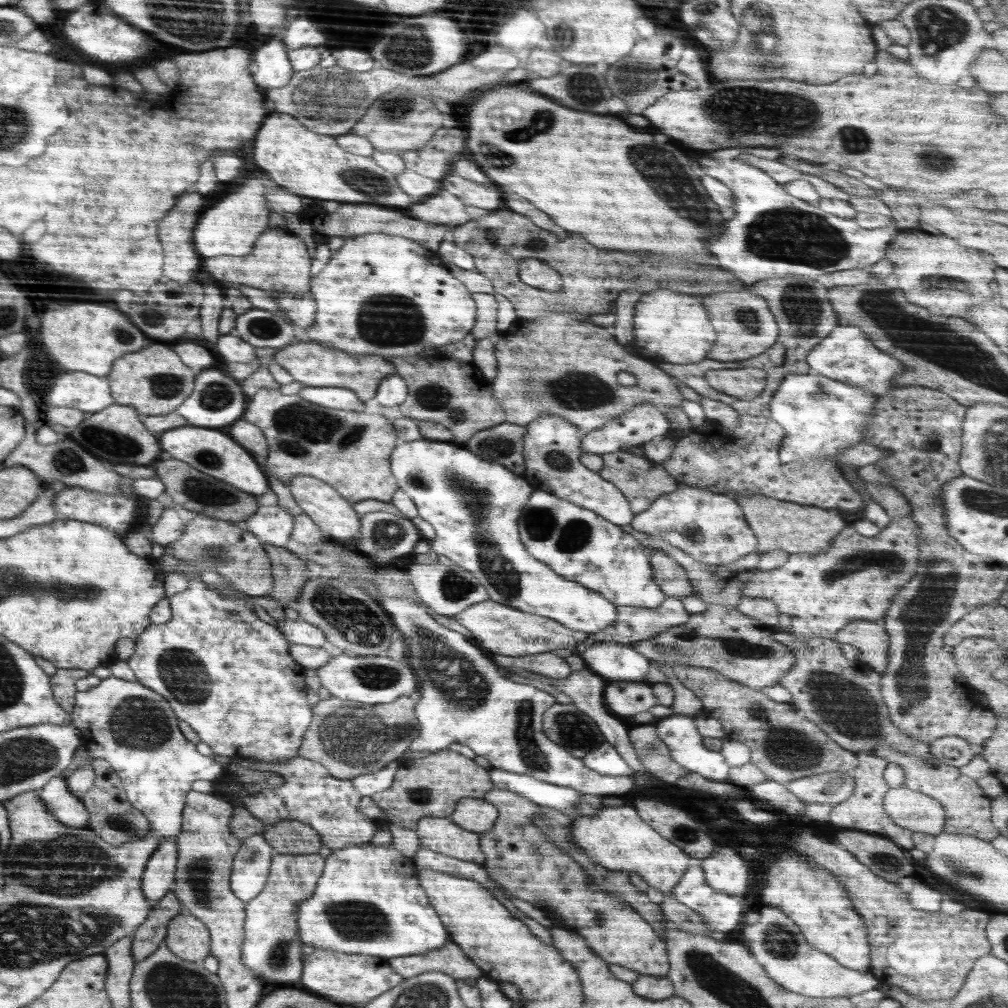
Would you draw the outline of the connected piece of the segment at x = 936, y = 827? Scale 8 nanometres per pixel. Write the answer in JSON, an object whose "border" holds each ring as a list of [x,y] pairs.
{"border":[[[902,787],[890,788],[884,796],[884,810],[898,826],[936,837],[944,830],[945,812],[938,800],[923,792]]]}

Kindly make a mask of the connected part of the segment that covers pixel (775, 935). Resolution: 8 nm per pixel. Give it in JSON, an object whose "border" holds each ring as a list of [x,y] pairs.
{"border":[[[779,908],[760,909],[760,919],[755,924],[744,924],[742,938],[738,936],[740,943],[746,947],[764,968],[766,974],[780,986],[790,992],[810,997],[830,998],[838,996],[852,997],[855,994],[862,994],[866,990],[878,988],[880,982],[876,977],[867,971],[857,971],[841,965],[833,956],[820,952],[808,945],[800,928],[786,918]]]}

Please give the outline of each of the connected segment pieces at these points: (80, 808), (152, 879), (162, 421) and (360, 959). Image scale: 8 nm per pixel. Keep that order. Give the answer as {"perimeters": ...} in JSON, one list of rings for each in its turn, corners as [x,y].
{"perimeters":[[[[60,774],[39,790],[43,804],[51,810],[52,816],[59,820],[60,824],[72,828],[87,828],[89,824],[87,809],[82,805],[81,799],[68,790],[65,780],[66,778]]],[[[172,838],[158,845],[142,877],[144,896],[158,902],[172,891],[177,866],[177,842]]],[[[212,366],[204,369],[195,378],[194,390],[188,400],[184,400],[180,404],[180,408],[176,408],[174,412],[166,414],[166,416],[142,416],[141,421],[144,423],[148,432],[159,436],[161,433],[172,428],[180,428],[186,422],[194,424],[194,426],[208,426],[208,428],[218,428],[218,426],[226,426],[238,420],[238,416],[242,418],[245,406],[249,401],[241,388],[240,382],[236,381],[229,374],[223,371],[220,366]]],[[[320,948],[303,957],[301,982],[306,990],[332,1002],[368,1003],[402,982],[403,976],[388,961],[377,956],[349,955]]]]}

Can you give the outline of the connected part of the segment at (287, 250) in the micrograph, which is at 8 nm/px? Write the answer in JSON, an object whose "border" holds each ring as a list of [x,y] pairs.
{"border":[[[266,230],[256,240],[250,256],[213,256],[203,262],[203,269],[214,278],[230,280],[236,284],[246,284],[252,288],[262,288],[266,292],[288,292],[291,295],[303,295],[309,292],[310,264],[312,259],[306,249],[306,242],[282,230]]]}

